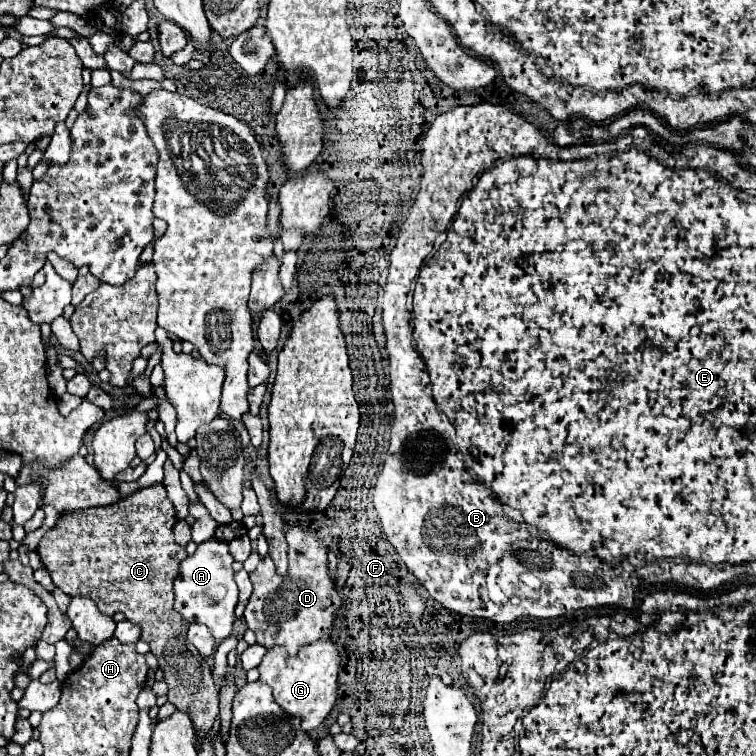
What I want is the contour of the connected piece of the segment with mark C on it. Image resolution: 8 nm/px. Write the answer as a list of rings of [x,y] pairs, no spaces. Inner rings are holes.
[[[152,484],[134,492],[128,498],[118,500],[112,506],[64,512],[56,526],[40,540],[38,554],[44,568],[50,572],[54,584],[62,592],[66,592],[68,596],[86,596],[96,602],[102,614],[112,616],[116,612],[122,612],[126,620],[140,626],[140,640],[150,644],[152,654],[158,658],[158,668],[164,672],[164,682],[168,684],[168,702],[172,702],[176,710],[190,716],[196,738],[206,738],[218,718],[218,686],[206,660],[186,640],[188,622],[172,608],[172,582],[178,576],[180,562],[188,556],[186,550],[174,542],[174,524],[176,512],[166,496],[164,484]]]

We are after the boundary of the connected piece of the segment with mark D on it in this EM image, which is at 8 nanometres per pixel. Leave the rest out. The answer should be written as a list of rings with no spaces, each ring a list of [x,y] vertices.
[[[298,526],[286,532],[286,540],[290,540],[288,576],[278,576],[270,558],[260,560],[258,568],[250,574],[254,592],[244,610],[244,618],[248,628],[256,634],[256,642],[260,646],[266,650],[280,646],[286,648],[288,656],[296,656],[302,646],[312,644],[318,638],[326,638],[334,620],[334,612],[340,608],[340,596],[336,592],[334,580],[326,572],[328,560],[322,542]]]

